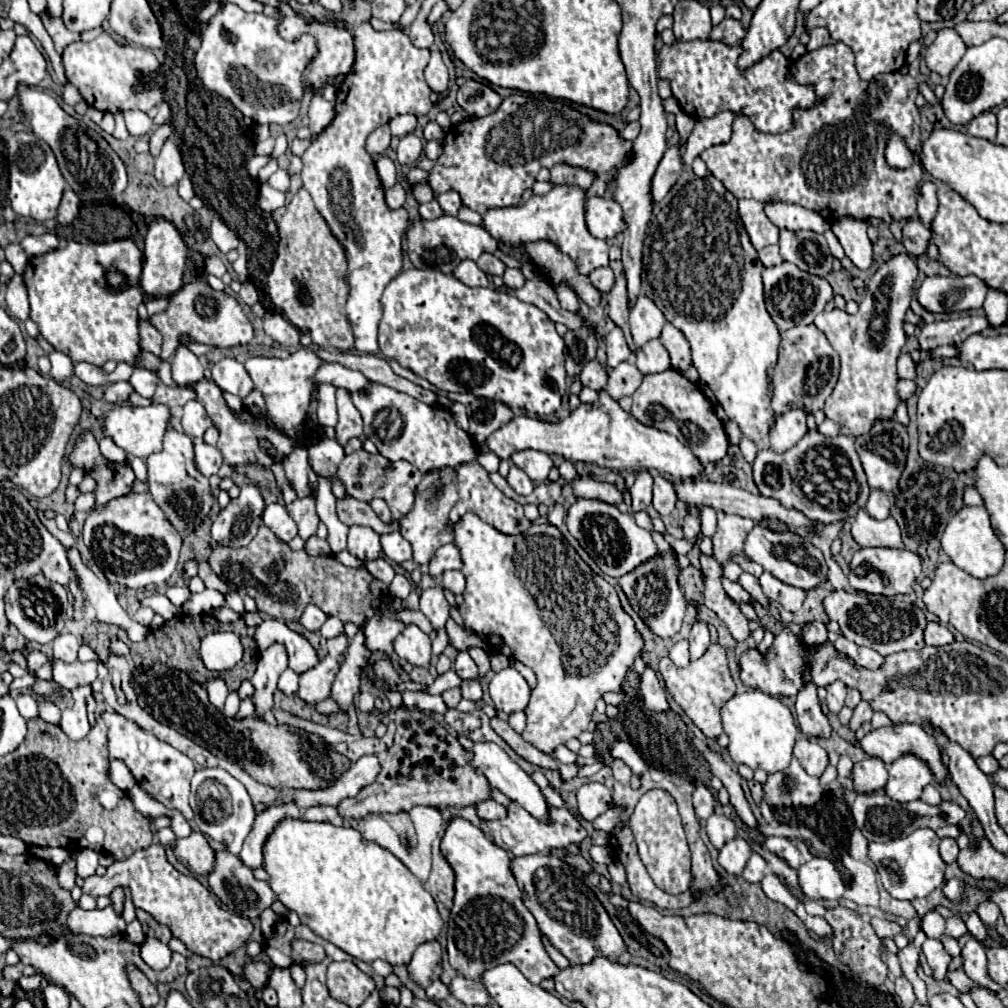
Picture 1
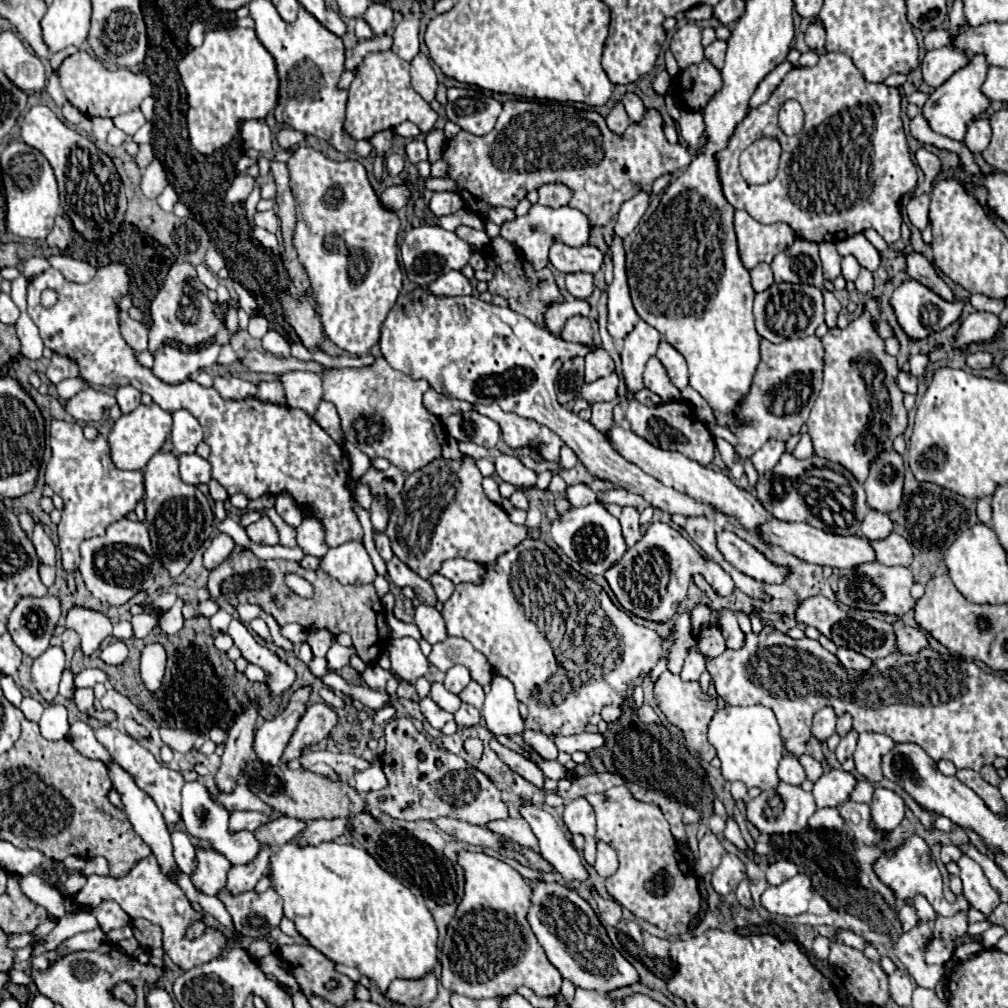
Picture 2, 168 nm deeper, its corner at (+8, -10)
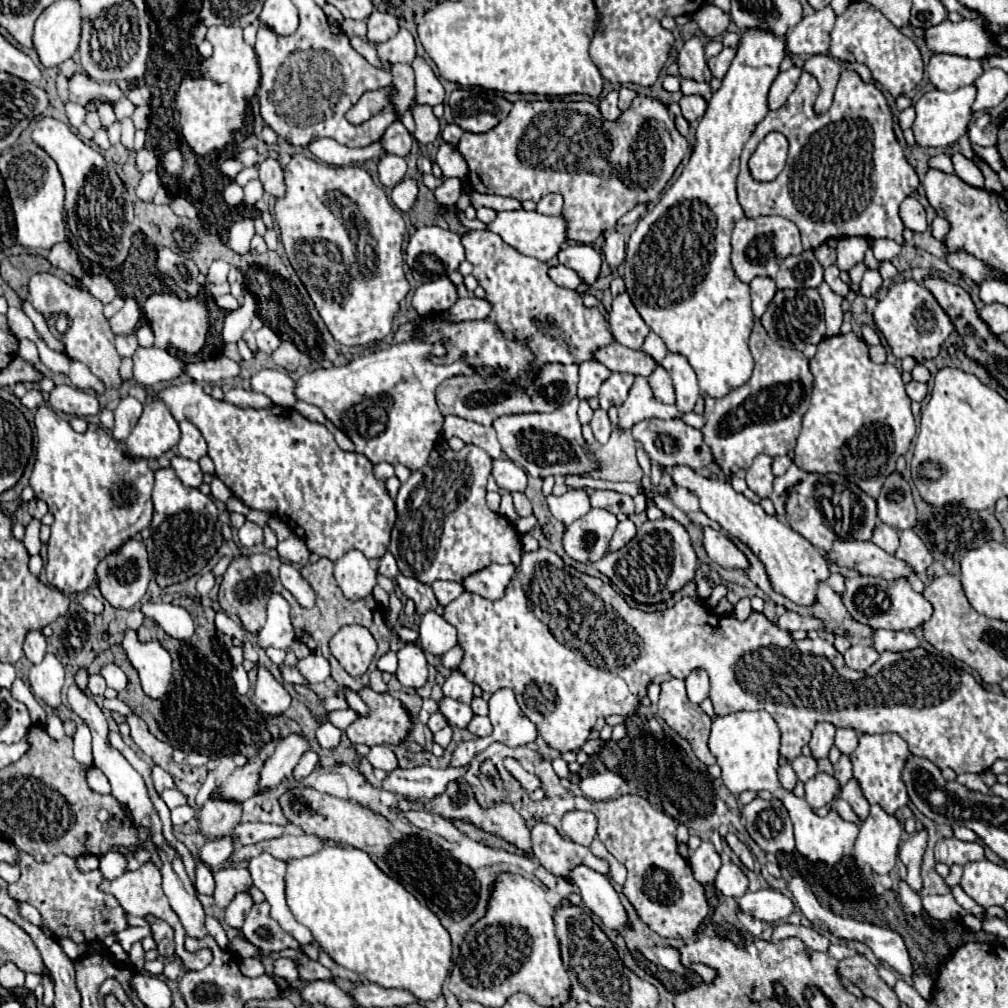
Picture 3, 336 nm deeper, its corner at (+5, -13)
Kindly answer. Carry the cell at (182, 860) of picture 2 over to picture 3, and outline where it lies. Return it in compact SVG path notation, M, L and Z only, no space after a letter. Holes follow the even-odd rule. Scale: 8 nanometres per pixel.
M197 863L197 891L201 895L213 895L215 891L215 879L213 879L213 873L207 865L203 863Z

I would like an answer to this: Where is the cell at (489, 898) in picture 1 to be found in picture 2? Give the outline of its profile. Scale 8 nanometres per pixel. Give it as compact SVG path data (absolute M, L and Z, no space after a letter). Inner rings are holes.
M458 850L458 864L464 870L464 898L448 924L442 942L444 988L470 998L496 998L516 988L532 988L540 996L556 996L562 976L548 962L538 944L526 912L530 908L530 886L524 878L498 858L482 852Z

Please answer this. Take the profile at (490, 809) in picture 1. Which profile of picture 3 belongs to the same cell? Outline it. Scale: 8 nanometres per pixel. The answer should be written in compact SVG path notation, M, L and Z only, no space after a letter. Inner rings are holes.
M537 823L531 829L531 843L539 863L557 877L567 877L571 867L577 867L577 865L585 865L601 875L607 875L609 871L609 865L603 859L595 857L589 851L589 847L563 839L550 824Z

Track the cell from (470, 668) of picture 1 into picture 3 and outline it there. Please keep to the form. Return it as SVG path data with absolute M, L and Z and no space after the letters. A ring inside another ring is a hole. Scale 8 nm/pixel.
M455 671L451 677L447 677L447 681L443 685L443 693L445 693L445 697L451 697L451 699L457 699L463 703L471 703L473 683L465 675Z

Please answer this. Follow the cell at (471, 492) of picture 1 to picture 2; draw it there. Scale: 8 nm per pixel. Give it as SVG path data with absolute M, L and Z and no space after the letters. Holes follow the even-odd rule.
M438 458L422 470L408 474L404 490L394 500L386 534L394 554L426 580L438 572L444 560L460 556L486 564L528 536L526 526L514 524L508 514L484 494L482 474L474 458L456 462Z

